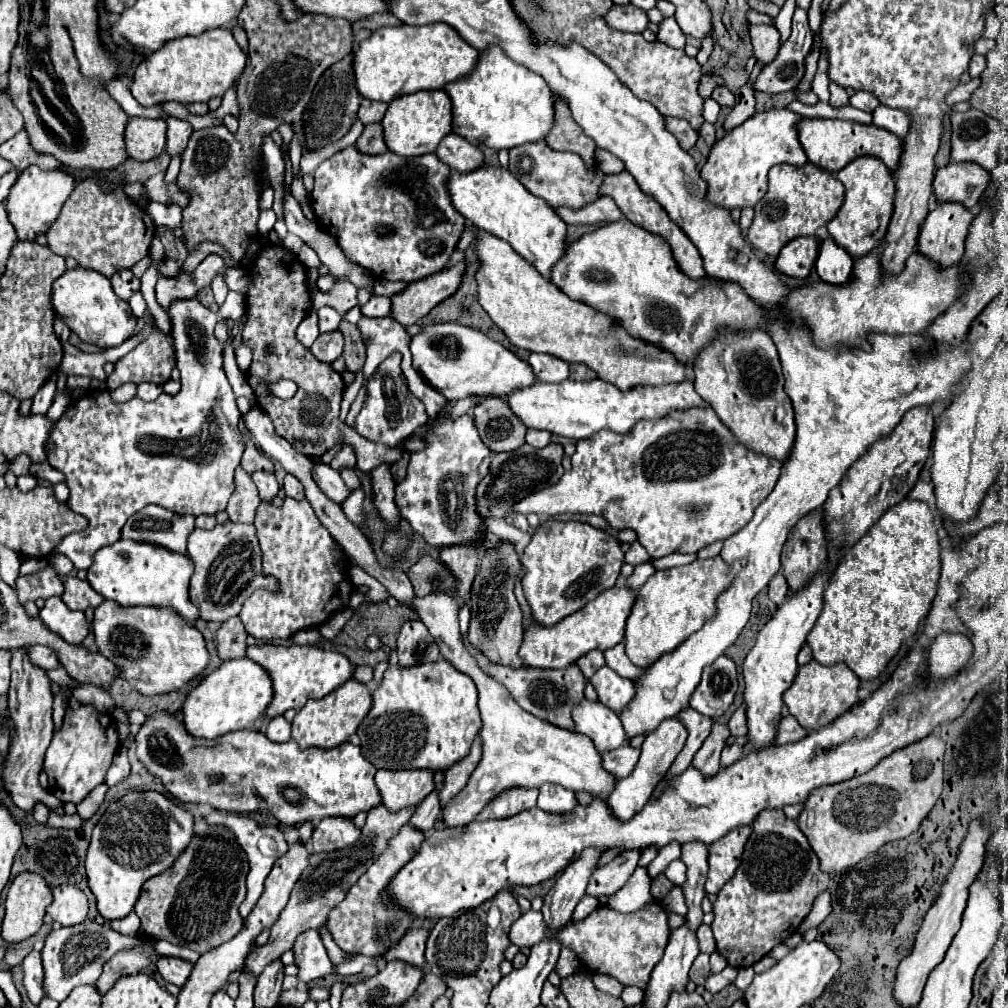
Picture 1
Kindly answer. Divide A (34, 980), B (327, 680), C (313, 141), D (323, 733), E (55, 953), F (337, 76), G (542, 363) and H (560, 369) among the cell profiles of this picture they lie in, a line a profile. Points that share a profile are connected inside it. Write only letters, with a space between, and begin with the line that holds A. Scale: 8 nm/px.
A
B
C F
D
E
G H

